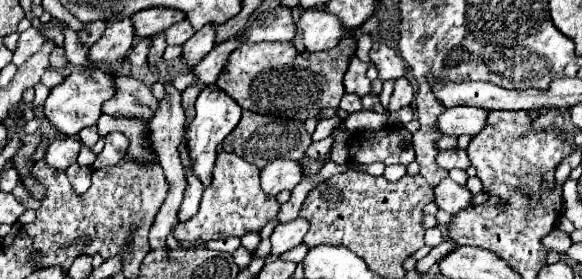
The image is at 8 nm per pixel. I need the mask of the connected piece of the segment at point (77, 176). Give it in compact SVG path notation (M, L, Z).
M72 164L66 168L66 174L72 182L72 188L82 194L90 188L90 174L92 174L92 168L90 166L78 166L78 164Z

